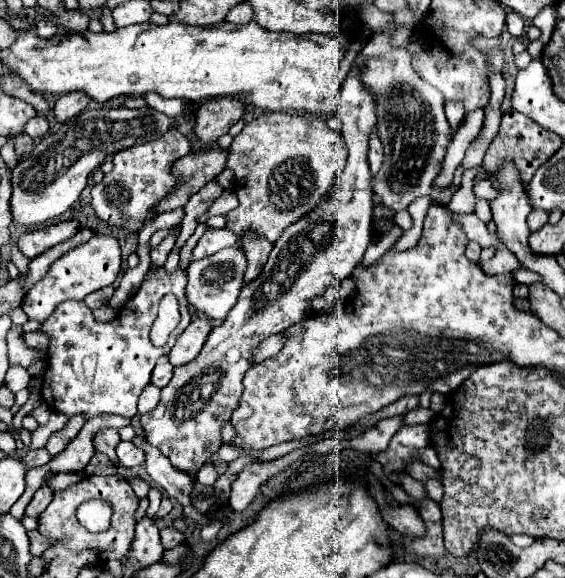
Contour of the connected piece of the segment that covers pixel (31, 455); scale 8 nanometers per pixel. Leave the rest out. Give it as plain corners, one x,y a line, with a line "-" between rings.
40,448
40,450
30,450
22,460
24,460
24,464
26,464
28,468
36,468
36,466
46,464
46,462
50,460
50,454
48,454
44,448

